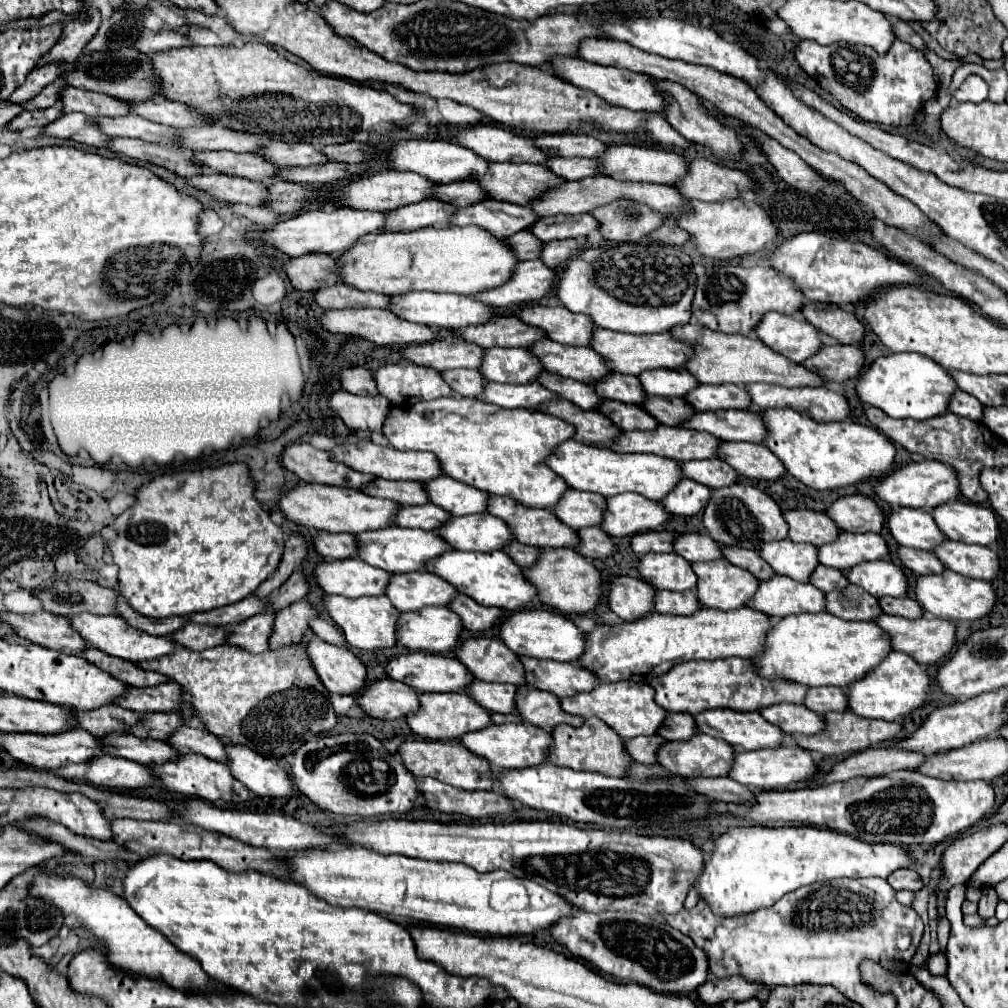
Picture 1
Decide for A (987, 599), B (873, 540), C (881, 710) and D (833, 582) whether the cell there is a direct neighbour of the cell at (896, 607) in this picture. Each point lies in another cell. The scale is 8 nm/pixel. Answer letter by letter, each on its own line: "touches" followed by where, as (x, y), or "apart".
A: touches (919, 603)
B: apart
C: apart
D: apart

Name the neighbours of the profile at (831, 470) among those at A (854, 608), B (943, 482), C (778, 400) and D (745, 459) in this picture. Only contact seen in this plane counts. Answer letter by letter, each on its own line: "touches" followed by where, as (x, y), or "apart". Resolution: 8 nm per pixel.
A: apart
B: touches (884, 475)
C: touches (805, 413)
D: touches (776, 456)

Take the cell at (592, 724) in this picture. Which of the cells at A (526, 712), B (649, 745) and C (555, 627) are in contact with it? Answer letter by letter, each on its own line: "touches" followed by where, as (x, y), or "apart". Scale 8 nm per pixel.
A: touches (569, 725)
B: touches (627, 752)
C: apart

